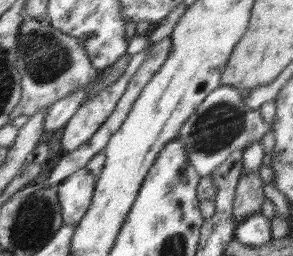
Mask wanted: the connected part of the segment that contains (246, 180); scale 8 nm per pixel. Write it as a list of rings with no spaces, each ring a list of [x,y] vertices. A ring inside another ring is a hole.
[[[244,173],[235,189],[233,205],[233,220],[235,225],[240,225],[251,213],[261,211],[264,202],[263,181],[260,173]]]

